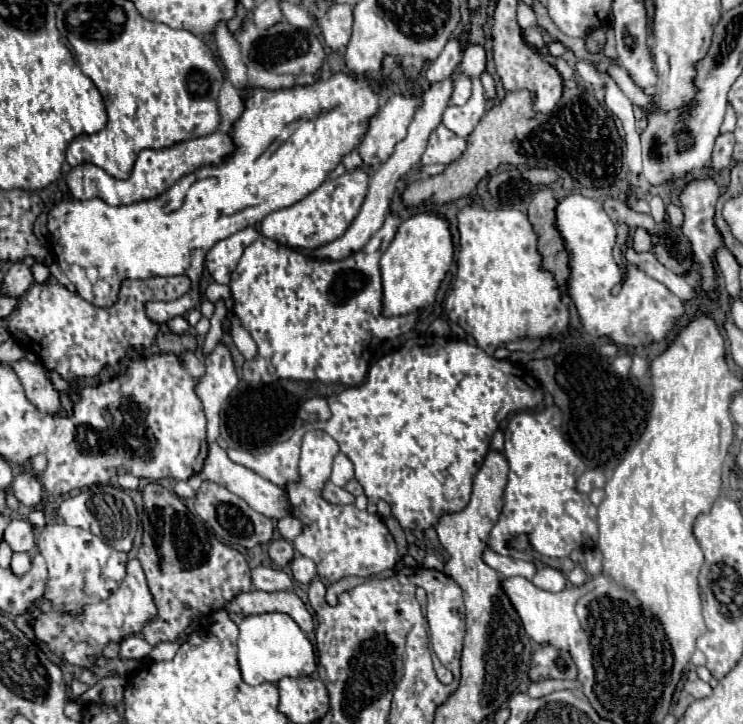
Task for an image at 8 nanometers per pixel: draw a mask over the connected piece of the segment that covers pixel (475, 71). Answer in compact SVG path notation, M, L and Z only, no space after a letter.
M469 45L463 61L455 71L463 71L467 77L479 77L485 71L485 51L479 45Z

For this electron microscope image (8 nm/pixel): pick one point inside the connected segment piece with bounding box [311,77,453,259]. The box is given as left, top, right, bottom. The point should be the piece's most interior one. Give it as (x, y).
(375, 207)

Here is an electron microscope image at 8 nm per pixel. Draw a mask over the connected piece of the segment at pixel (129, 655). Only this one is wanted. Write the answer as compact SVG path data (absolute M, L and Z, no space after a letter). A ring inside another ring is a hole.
M131 635L121 641L121 657L123 659L143 659L151 653L151 645L141 635Z

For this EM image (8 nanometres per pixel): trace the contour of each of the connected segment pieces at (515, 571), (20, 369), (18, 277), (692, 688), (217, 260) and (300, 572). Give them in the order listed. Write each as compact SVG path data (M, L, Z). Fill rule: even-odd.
M487 547L487 549L483 551L483 561L485 561L491 569L495 569L497 573L501 573L501 577L515 577L515 575L521 575L521 577L533 579L535 571L537 571L533 563L499 555L499 553L495 553L491 547Z
M27 359L11 363L11 369L23 383L27 399L43 413L57 413L59 411L59 395L53 389L51 381L45 375L45 367L39 363L31 363Z
M25 257L23 261L17 261L11 265L11 269L7 271L1 287L3 287L3 293L7 295L15 295L15 297L21 297L29 285L33 283L33 271L31 267L39 263L35 257Z
M695 679L695 681L685 681L685 691L691 693L695 699L701 699L701 697L709 697L713 693L711 685L701 681L701 679Z
M245 227L237 231L235 235L215 243L206 254L205 267L211 274L213 280L219 284L228 285L231 272L235 270L237 261L241 259L243 251L259 237L255 227ZM225 267L225 271L223 271Z
M295 555L295 559L291 561L291 569L293 569L293 577L301 583L311 583L317 575L315 563L303 555Z

